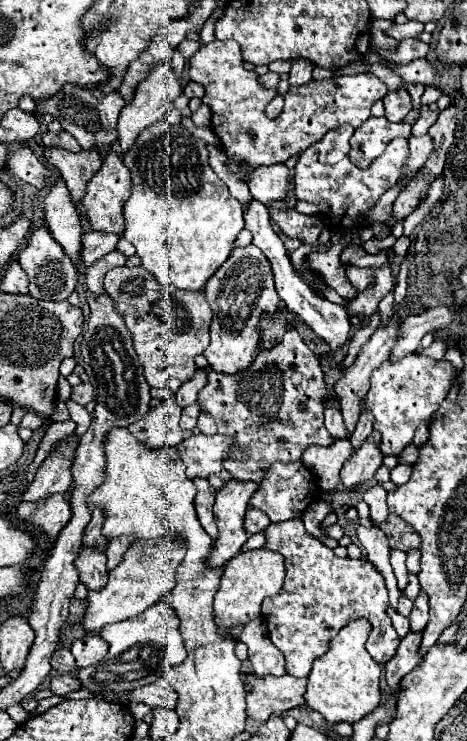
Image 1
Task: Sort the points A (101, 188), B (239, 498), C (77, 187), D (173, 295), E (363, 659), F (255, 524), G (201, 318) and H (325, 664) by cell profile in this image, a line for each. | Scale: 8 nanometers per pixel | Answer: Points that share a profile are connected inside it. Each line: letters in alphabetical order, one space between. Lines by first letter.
A
B
C
D G
E H
F

